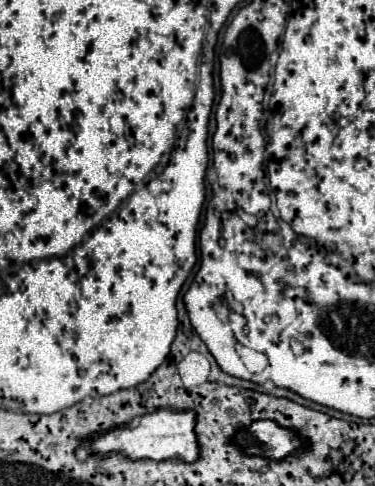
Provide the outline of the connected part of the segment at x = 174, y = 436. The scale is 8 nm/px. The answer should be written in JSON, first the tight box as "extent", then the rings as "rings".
{"extent":[83,410,199,462],"rings":[[[157,410],[157,412],[145,414],[137,428],[121,426],[113,432],[107,432],[107,436],[99,436],[95,440],[83,442],[83,448],[87,452],[123,452],[125,456],[133,460],[151,458],[151,460],[161,462],[161,460],[181,458],[185,462],[193,462],[199,458],[199,444],[195,440],[193,428],[195,428],[195,412]]]}

